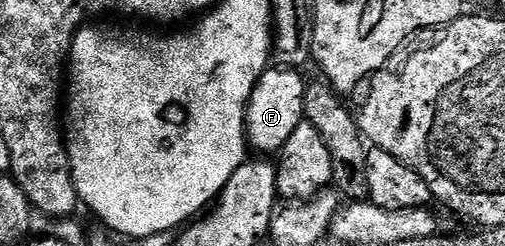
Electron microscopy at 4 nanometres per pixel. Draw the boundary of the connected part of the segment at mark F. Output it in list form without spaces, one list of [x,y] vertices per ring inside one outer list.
[[[282,66],[268,67],[247,103],[247,139],[250,147],[259,154],[277,154],[289,142],[289,134],[304,123],[303,103],[308,81],[303,81],[304,73],[294,68]]]

